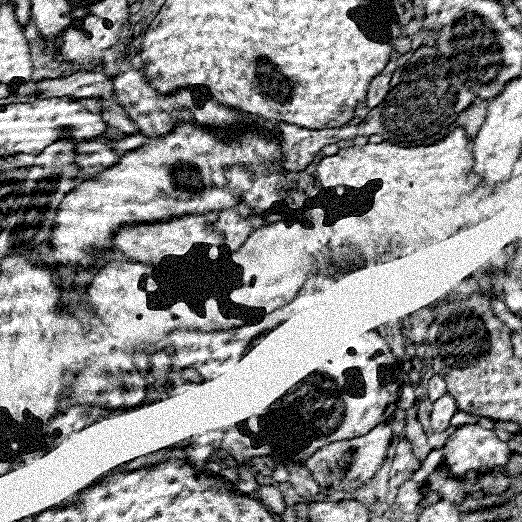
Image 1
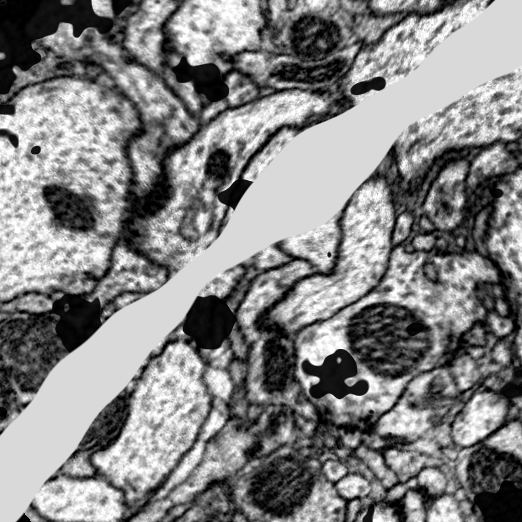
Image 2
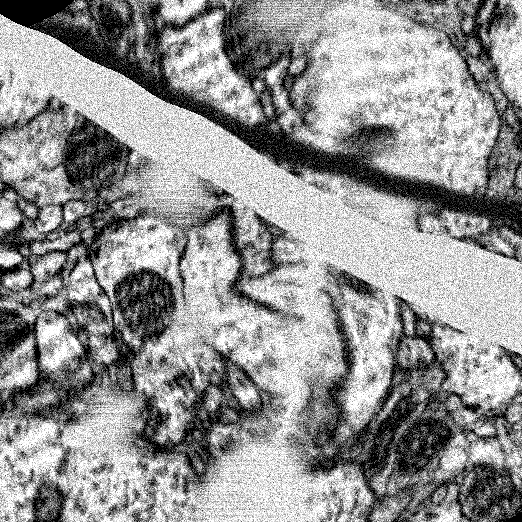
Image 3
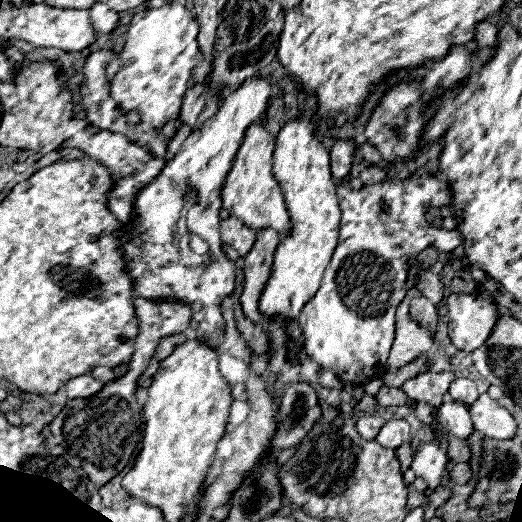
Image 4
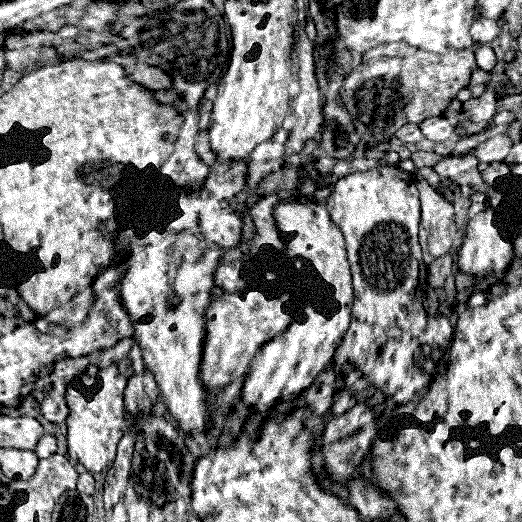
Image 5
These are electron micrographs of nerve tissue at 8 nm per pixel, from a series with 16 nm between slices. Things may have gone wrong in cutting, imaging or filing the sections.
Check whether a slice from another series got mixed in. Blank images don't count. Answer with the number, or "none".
none

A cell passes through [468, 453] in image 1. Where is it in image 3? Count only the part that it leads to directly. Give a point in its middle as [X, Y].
[2, 218]

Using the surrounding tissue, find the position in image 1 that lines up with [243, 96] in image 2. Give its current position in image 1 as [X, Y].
[98, 163]

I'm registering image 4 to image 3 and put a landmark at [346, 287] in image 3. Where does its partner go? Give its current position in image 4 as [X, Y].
[204, 193]

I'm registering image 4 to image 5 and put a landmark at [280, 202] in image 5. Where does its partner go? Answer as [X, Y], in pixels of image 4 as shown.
[260, 315]

